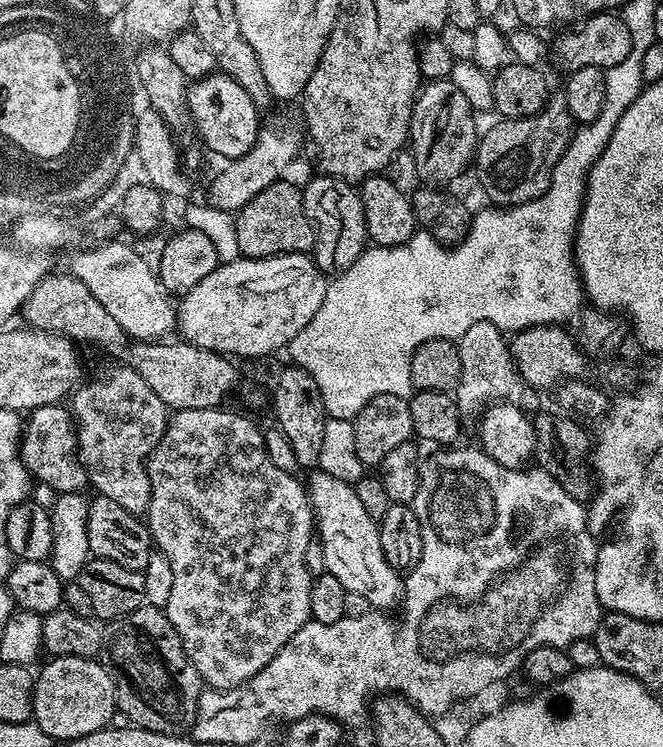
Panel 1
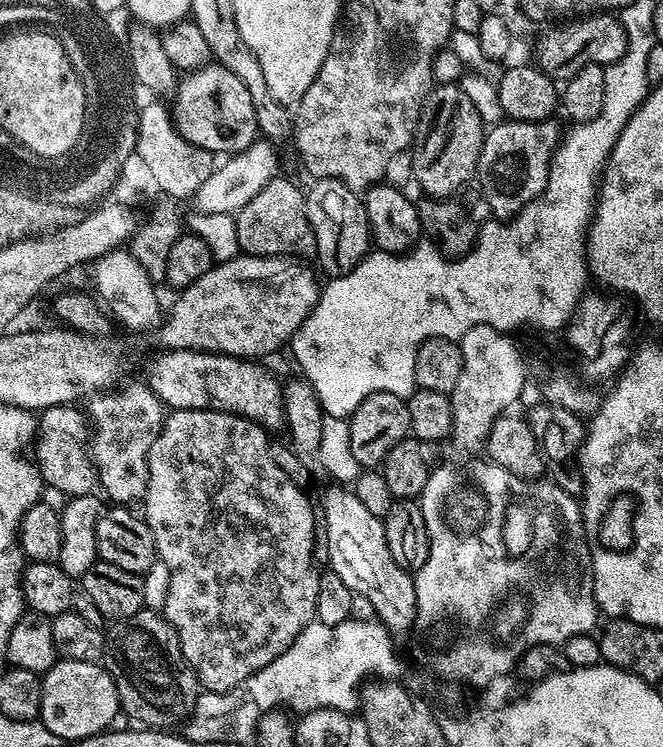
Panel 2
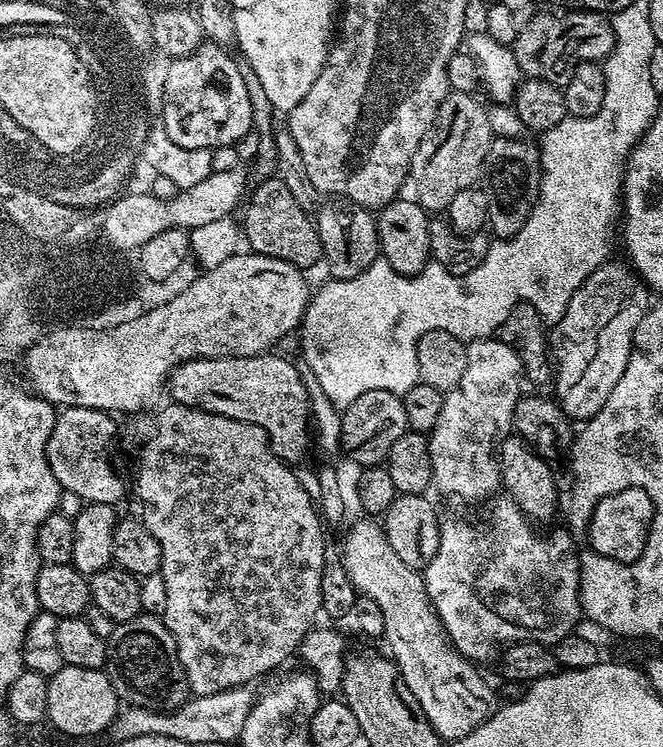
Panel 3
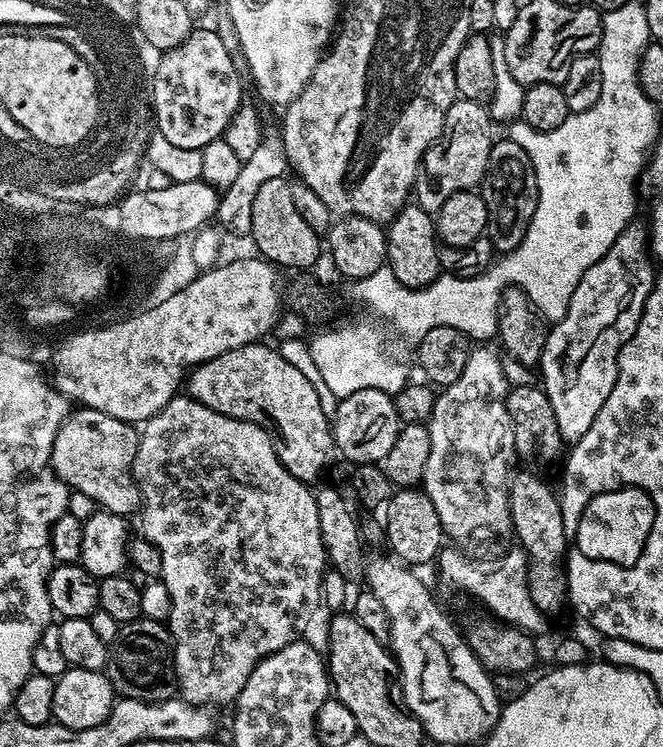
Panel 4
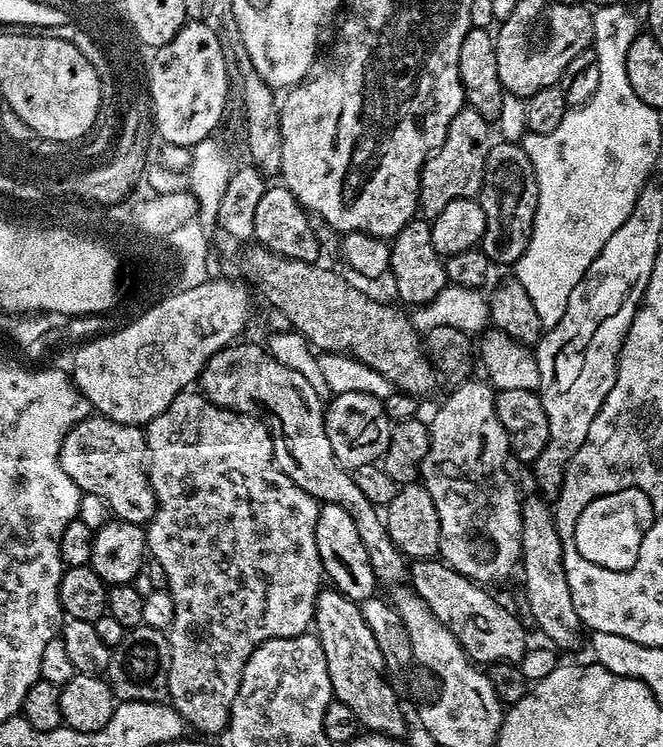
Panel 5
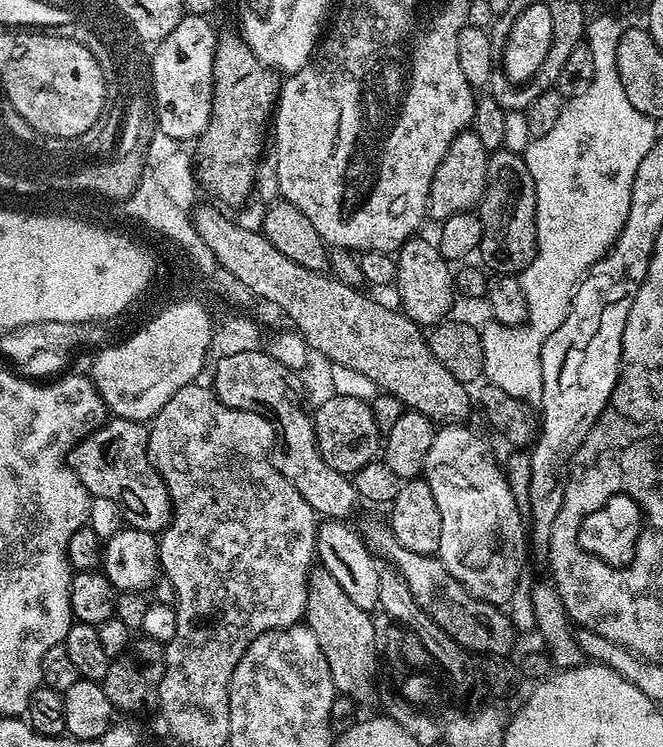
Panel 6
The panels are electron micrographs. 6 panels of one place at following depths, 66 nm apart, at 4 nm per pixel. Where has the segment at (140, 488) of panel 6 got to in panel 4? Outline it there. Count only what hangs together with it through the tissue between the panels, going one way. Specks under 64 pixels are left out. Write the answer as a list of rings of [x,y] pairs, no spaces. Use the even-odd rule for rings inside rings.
[[[80,406],[69,411],[50,444],[50,467],[71,491],[90,494],[103,511],[116,516],[131,517],[131,512],[133,515],[141,507],[140,489],[129,475],[140,445],[140,437],[133,425],[110,414],[102,414],[102,410]]]

